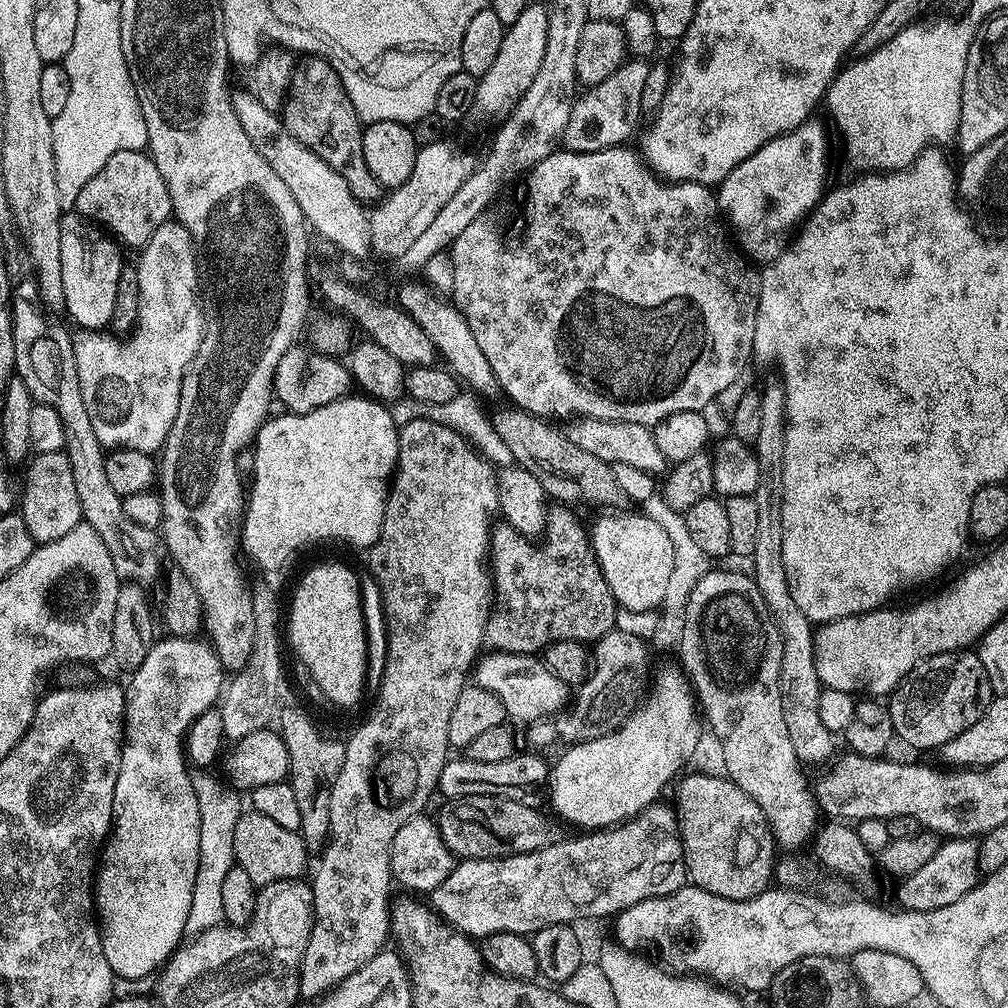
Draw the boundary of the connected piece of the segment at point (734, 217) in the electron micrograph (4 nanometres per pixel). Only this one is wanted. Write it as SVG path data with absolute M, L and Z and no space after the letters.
M809 122L799 124L793 132L785 132L784 135L774 138L769 144L759 148L753 156L746 158L746 162L739 164L719 184L718 203L721 213L726 217L739 247L749 261L760 260L761 265L771 264L784 253L786 241L793 235L794 229L815 208L821 196L824 195L826 191L824 179L827 176L828 140L824 137L822 125Z

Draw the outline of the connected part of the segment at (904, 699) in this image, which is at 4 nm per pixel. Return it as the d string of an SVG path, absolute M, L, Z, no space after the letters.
M961 650L927 656L925 660L920 661L900 683L899 688L891 693L887 706L892 719L892 731L897 741L905 740L912 748L939 750L946 742L958 738L962 730L970 730L970 726L974 726L974 722L978 722L978 718L984 716L984 711L992 705L993 699L990 678L982 666L979 655L972 650Z

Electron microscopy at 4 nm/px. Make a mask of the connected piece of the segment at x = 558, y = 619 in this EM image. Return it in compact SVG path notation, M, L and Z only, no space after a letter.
M556 506L547 513L547 527L542 533L542 539L537 542L535 539L524 536L519 530L514 529L507 522L500 522L500 525L493 527L490 532L490 577L492 587L494 589L494 603L491 611L488 614L488 621L484 627L484 641L491 651L494 652L513 652L514 654L529 654L543 653L544 649L549 644L558 642L559 640L583 640L585 642L595 642L603 638L608 632L613 631L616 626L616 614L618 605L614 594L610 590L610 586L606 582L606 578L600 569L600 563L594 550L592 549L592 537L587 527L583 528L580 525L580 520L575 516L575 511L569 510L564 506Z

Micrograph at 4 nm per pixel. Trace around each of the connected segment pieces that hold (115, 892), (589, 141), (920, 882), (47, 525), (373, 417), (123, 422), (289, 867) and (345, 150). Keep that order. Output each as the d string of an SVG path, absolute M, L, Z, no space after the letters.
M163 638L157 639L152 645L150 654L127 677L124 693L124 742L120 745L120 769L118 782L114 782L114 806L112 807L112 827L106 837L102 849L102 859L98 864L98 871L94 876L94 911L100 926L100 941L102 950L106 954L106 962L110 962L110 970L117 977L124 980L144 980L148 975L159 973L168 963L173 952L180 947L186 936L188 915L194 898L194 878L198 874L198 798L194 794L194 786L190 775L189 765L186 763L186 733L188 728L203 714L206 709L213 707L222 695L226 684L226 673L220 667L220 659L216 656L211 643L200 638Z
M629 59L618 70L614 70L610 78L581 91L576 97L576 105L570 110L570 122L566 122L563 147L569 152L600 152L603 148L623 145L627 141L624 139L642 119L642 82L646 82L648 66L647 59Z
M972 838L945 839L930 862L899 881L900 889L896 892L899 907L910 912L929 912L950 906L950 902L958 902L958 898L976 887L981 876L979 843Z
M63 450L36 452L27 461L24 470L24 489L18 492L18 511L37 545L54 542L82 523L78 490L74 486L74 470L70 470L68 456Z
M349 394L343 400L330 402L330 406L315 408L314 411L301 416L283 415L273 415L265 420L256 432L254 449L257 462L254 467L254 474L250 479L250 491L246 496L246 507L242 521L242 548L247 559L249 556L260 568L280 568L303 544L312 544L315 540L345 540L346 543L353 544L354 547L361 548L361 550L371 548L372 543L379 538L382 530L384 507L388 501L388 489L396 470L396 459L400 453L400 433L389 409L381 401L371 399L363 394Z
M169 222L158 226L147 244L139 249L140 260L135 261L138 272L138 286L140 287L140 305L137 308L137 320L127 338L121 338L108 330L80 330L73 335L74 362L78 366L78 386L82 386L82 402L86 402L86 414L90 414L90 426L94 426L94 434L98 434L98 442L105 450L117 448L129 448L130 450L142 450L149 454L156 454L163 449L166 438L170 434L170 426L174 426L174 418L178 418L178 398L182 390L184 372L188 364L194 358L198 346L202 342L204 333L204 313L201 301L198 299L198 269L196 266L196 254L190 234L178 222Z
M251 810L241 811L238 826L234 826L234 854L236 864L250 877L250 882L258 886L278 882L279 880L299 880L308 868L310 853L304 845L299 832L285 830L278 826L266 814L258 814Z
M308 54L301 60L304 61L293 67L288 92L284 95L282 119L286 130L346 180L353 198L361 202L379 201L382 196L380 183L370 174L366 158L362 158L365 125L350 102L342 78L323 55Z

